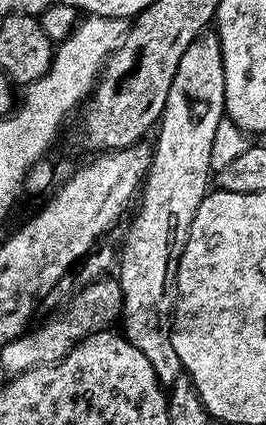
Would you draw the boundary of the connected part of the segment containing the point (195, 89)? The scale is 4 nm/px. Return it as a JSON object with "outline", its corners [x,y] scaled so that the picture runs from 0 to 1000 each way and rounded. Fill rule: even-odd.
{"outline":[[[778,73],[756,78],[737,92],[722,92],[722,101],[707,108],[707,120],[692,120],[692,129],[677,129],[677,151],[662,155],[662,176],[647,176],[647,205],[632,212],[632,242],[617,242],[609,280],[586,296],[594,325],[586,325],[583,332],[571,332],[564,398],[549,405],[549,421],[526,447],[526,471],[515,475],[511,499],[500,504],[500,511],[508,508],[504,522],[492,525],[489,541],[474,548],[474,569],[459,576],[459,591],[451,581],[451,621],[436,633],[436,656],[455,664],[459,692],[466,694],[466,722],[459,725],[459,746],[466,748],[466,758],[474,755],[466,779],[489,800],[511,807],[511,812],[541,826],[556,854],[571,854],[571,873],[586,873],[594,896],[617,911],[650,906],[665,887],[688,885],[692,878],[677,845],[662,835],[654,776],[647,772],[647,748],[669,704],[669,631],[677,628],[677,600],[692,600],[692,572],[707,572],[707,544],[722,544],[722,515],[737,515],[737,487],[752,487],[752,478],[774,464],[774,456],[797,435],[797,400],[789,393],[789,386],[797,384],[797,336],[812,327],[812,299],[827,299],[827,289],[842,280],[846,261],[850,235],[842,233],[842,139],[835,136],[835,104],[827,101],[816,75]]]}

